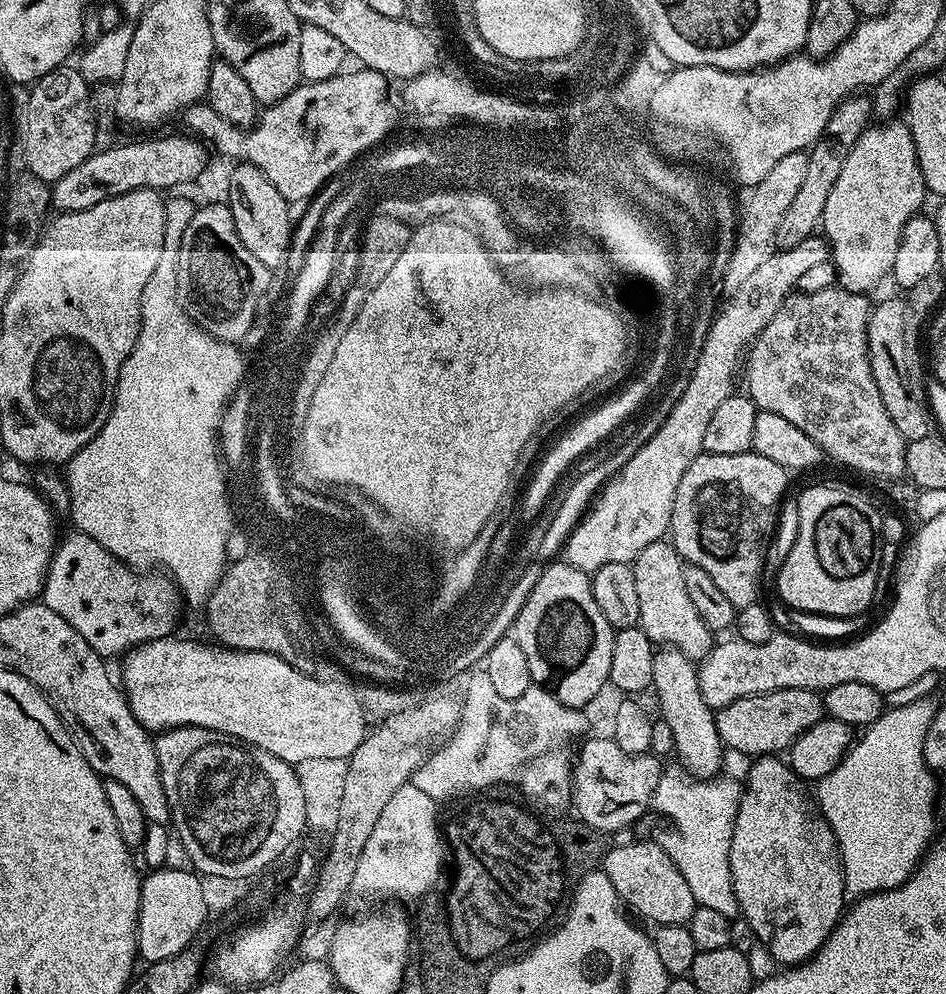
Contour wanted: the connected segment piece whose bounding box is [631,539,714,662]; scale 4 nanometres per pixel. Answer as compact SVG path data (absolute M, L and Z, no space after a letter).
M667 539L650 542L650 546L636 556L631 566L638 589L639 627L644 629L653 645L677 648L693 662L703 660L714 647L714 634L706 622L702 622L698 610L694 610L694 602L690 602L686 594L686 586L682 582L684 564L675 546Z

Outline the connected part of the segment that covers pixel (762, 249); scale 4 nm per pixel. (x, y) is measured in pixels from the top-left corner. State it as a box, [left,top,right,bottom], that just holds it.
[722,151,807,290]

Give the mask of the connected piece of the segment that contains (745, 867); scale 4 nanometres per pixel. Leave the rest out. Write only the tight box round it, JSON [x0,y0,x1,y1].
[729,754,846,966]

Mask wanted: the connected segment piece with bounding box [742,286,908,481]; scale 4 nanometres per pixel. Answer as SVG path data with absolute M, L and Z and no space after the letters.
M839 286L817 292L793 291L748 349L742 380L744 376L748 383L746 395L756 403L759 411L786 418L786 422L814 441L827 459L829 456L868 476L880 476L881 481L898 480L905 475L908 445L890 414L886 414L886 406L882 406L876 372L870 366L868 318L872 315L873 305L868 304L868 299L865 293L851 292Z

